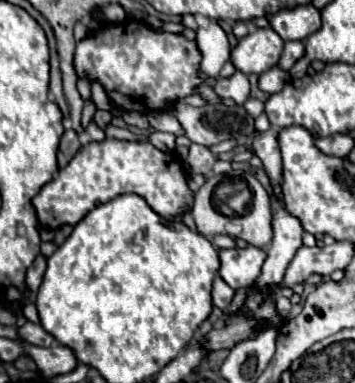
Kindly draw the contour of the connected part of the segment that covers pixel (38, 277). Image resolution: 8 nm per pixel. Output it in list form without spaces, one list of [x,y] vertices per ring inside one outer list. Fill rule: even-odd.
[[[38,255],[36,261],[32,263],[32,267],[26,271],[26,287],[28,287],[32,293],[38,291],[38,287],[40,287],[40,283],[42,283],[44,271],[46,271],[46,259],[44,259],[42,255]]]

